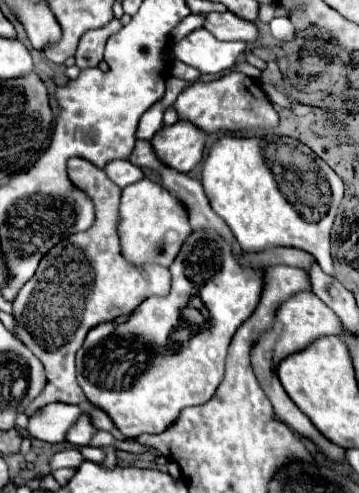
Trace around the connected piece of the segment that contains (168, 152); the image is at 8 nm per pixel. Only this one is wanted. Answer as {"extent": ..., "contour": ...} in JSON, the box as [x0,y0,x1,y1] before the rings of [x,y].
{"extent":[151,121,207,173],"contour":[[[177,121],[175,125],[157,131],[151,145],[163,163],[187,173],[203,159],[205,141],[207,133],[203,129],[189,121]]]}

